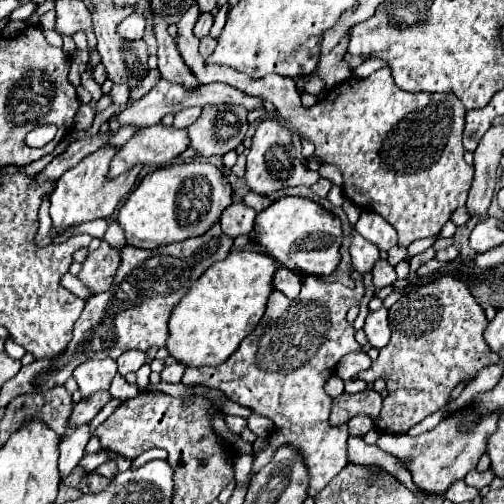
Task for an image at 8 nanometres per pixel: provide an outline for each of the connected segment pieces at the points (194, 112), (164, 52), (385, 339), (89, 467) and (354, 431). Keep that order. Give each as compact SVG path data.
M189 107L189 109L181 109L179 113L175 113L175 127L189 127L193 121L197 121L197 117L201 115L199 107Z
M151 15L151 25L157 37L157 61L159 61L159 73L163 79L175 81L175 83L183 83L187 85L187 89L195 89L197 87L197 79L195 75L189 71L189 67L185 65L185 61L179 55L177 43L173 37L169 37L167 33L167 23L159 17L159 15Z
M381 307L373 313L369 313L367 319L365 319L363 331L365 331L371 347L383 349L389 343L389 337L391 337L391 331L389 331L389 325L387 325L387 309Z
M99 451L99 453L93 453L93 455L85 455L83 459L81 459L81 467L83 467L83 471L85 473L93 473L101 463L105 463L105 451Z
M355 415L355 417L349 419L347 427L349 427L349 435L363 437L369 429L373 429L373 419L367 417L367 415Z

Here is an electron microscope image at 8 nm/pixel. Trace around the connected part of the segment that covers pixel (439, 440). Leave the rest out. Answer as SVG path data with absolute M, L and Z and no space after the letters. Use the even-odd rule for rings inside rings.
M499 411L479 419L471 427L469 433L463 433L463 429L459 425L461 421L457 421L457 417L445 417L435 429L431 429L419 437L381 435L375 445L387 453L397 455L397 457L407 457L407 461L411 463L413 483L421 493L443 495L451 483L465 479L465 475L477 467L479 457L485 453L487 437L497 429L497 417L499 417Z

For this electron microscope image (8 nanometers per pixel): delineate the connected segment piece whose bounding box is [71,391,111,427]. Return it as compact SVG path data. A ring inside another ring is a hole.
M105 391L105 393L93 393L93 397L85 397L81 403L75 405L73 415L71 415L71 423L75 427L79 427L83 423L89 423L103 409L103 405L109 403L109 399L111 399L109 391Z

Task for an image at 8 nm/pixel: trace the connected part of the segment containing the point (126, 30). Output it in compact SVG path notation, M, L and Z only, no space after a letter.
M129 15L121 25L119 25L119 35L123 39L141 39L145 31L145 17L143 15Z

